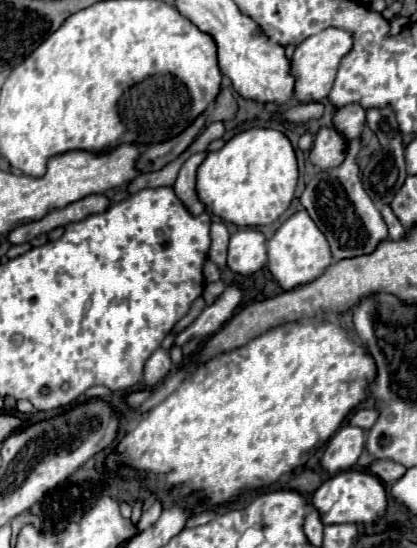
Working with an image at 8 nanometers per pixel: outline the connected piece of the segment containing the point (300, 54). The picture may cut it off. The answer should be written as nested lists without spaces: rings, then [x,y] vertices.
[[[327,27],[321,33],[311,35],[305,41],[301,41],[291,59],[291,69],[293,69],[293,75],[297,77],[295,99],[297,101],[323,101],[333,87],[341,59],[351,49],[353,49],[351,33],[347,33],[345,29],[339,29],[339,27]]]

